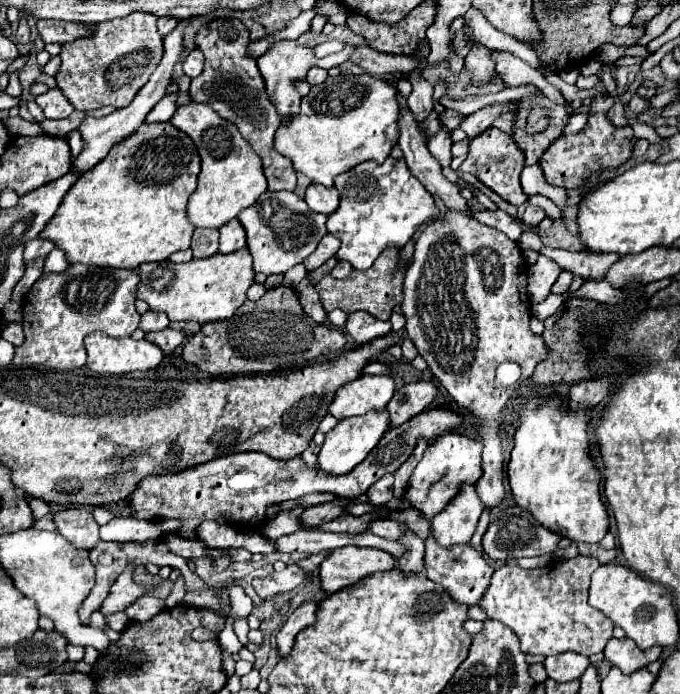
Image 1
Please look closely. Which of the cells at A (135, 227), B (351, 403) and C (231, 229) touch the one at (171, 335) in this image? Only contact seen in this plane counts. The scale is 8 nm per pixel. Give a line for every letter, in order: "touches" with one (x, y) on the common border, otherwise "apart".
A: apart
B: apart
C: apart

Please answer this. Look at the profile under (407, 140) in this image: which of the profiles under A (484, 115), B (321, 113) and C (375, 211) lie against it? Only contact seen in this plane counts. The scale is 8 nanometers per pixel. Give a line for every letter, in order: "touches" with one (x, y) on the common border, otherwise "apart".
A: apart
B: touches (398, 119)
C: touches (416, 177)

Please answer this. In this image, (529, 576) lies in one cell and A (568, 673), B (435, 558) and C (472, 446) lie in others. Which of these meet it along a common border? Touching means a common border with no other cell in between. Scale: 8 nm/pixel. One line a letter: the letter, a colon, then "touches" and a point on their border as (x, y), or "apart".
A: touches (567, 651)
B: touches (487, 586)
C: apart

